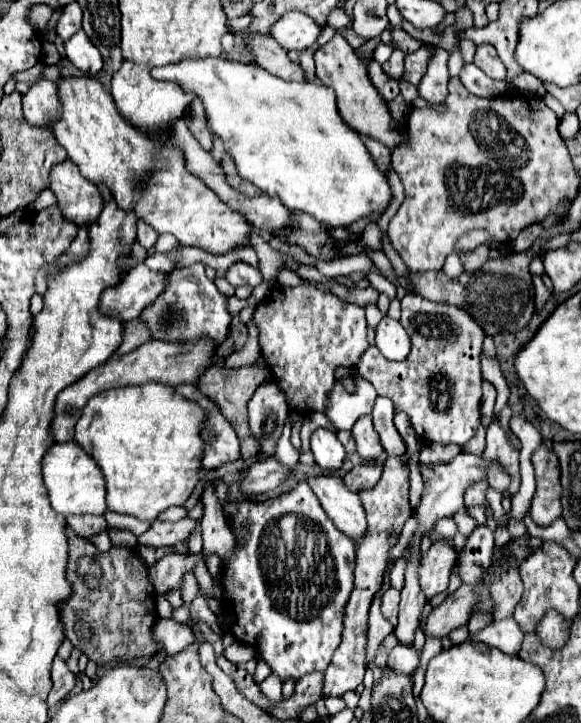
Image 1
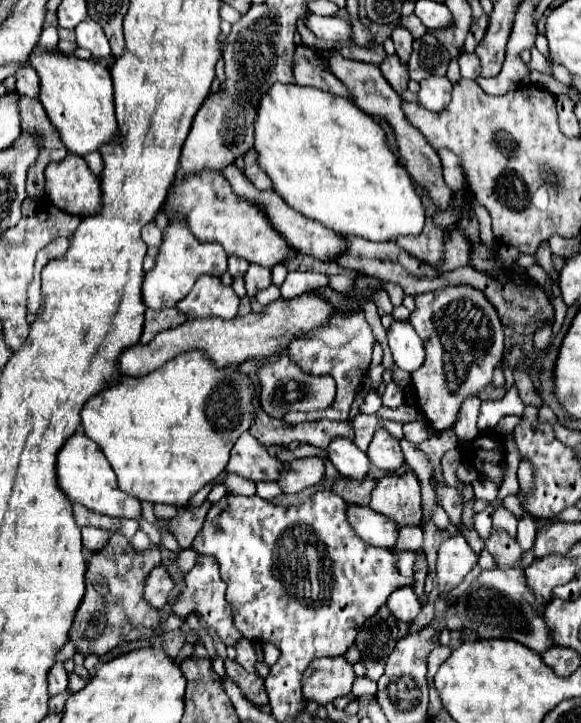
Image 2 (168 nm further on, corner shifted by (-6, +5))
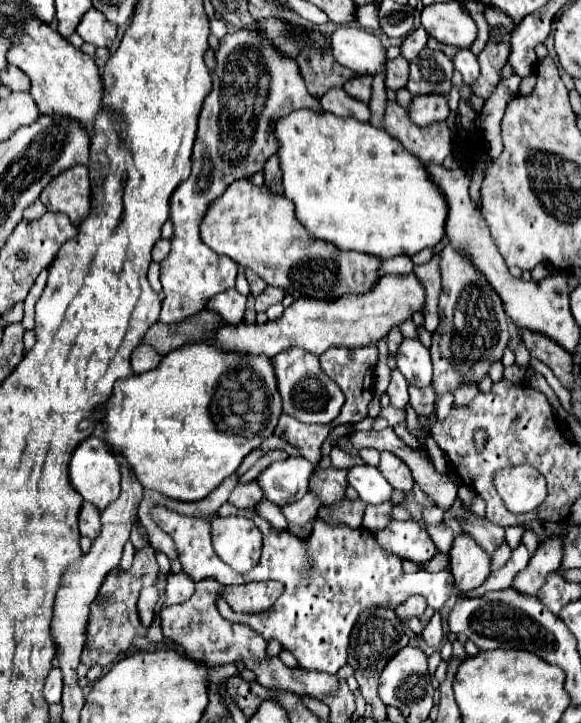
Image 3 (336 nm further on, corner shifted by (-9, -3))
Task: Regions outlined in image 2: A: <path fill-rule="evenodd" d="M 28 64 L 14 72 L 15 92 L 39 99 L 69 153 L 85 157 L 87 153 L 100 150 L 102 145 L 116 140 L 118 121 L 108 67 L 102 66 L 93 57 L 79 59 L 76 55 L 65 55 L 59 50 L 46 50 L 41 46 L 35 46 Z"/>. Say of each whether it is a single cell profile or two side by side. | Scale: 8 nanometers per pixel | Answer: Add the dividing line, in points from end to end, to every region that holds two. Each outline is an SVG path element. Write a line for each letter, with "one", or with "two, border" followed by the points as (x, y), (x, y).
A: two, border (28, 65), (37, 74), (39, 83), (37, 97)

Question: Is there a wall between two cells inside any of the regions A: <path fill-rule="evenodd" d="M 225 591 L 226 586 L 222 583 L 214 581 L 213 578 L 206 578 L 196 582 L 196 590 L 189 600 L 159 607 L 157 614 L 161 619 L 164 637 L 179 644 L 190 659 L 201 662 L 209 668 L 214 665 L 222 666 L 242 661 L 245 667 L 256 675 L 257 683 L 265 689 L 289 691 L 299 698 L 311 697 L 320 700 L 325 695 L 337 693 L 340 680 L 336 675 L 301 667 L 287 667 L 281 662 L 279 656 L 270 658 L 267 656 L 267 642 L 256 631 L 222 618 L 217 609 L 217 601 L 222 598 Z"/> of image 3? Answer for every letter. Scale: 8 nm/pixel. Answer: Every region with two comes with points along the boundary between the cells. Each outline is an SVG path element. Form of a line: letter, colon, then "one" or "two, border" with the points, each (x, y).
A: one

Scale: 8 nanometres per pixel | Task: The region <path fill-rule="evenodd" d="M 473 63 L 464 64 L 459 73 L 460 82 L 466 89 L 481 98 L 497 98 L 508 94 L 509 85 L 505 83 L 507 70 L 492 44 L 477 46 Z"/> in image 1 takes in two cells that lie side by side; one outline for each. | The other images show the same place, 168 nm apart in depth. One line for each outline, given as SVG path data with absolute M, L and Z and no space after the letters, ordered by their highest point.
M483 43L477 46L476 55L473 58L473 64L479 66L488 77L494 80L505 81L507 70L500 60L492 44Z
M466 63L459 73L460 82L466 89L481 98L497 98L508 94L509 85L505 81L494 80L476 66L476 64Z

